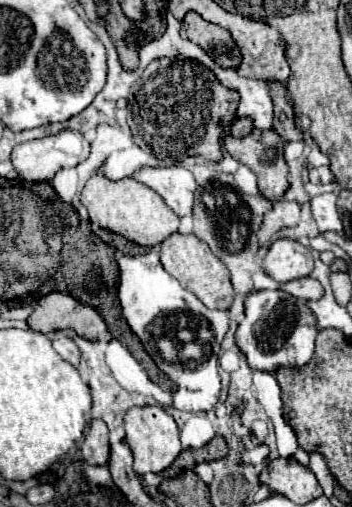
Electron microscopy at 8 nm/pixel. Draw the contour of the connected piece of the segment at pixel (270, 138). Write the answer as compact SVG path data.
M253 130L249 136L243 136L243 138L233 138L229 134L225 136L223 144L235 160L239 160L241 164L249 166L255 172L259 192L267 200L279 200L285 194L285 190L289 188L289 182L287 182L287 162L283 158L283 140L273 130Z

